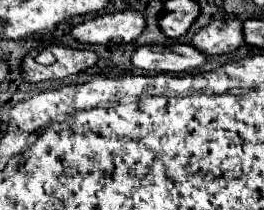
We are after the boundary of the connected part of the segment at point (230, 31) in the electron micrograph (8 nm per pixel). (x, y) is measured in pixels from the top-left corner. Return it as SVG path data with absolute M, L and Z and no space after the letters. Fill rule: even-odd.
M223 19L223 21L211 21L203 29L199 29L191 43L201 53L213 55L227 55L233 53L237 47L241 47L243 41L243 23L235 19Z

